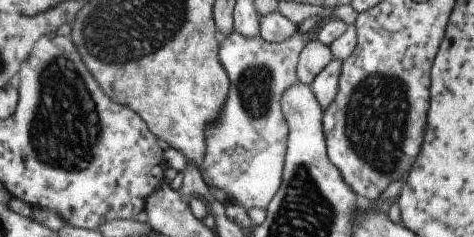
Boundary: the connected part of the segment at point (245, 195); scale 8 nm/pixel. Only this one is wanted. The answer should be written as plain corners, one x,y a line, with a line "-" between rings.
297,25
296,30
287,39
277,43
265,41
259,35
247,37
235,29
228,35
218,36
217,57
227,74
229,89
216,122
204,133
204,154
200,169
207,188
224,192
233,204
242,209
257,207
265,210
279,189
288,138
288,127
279,99
291,84
297,82
295,66
298,55
309,39
313,39
312,31
299,31

